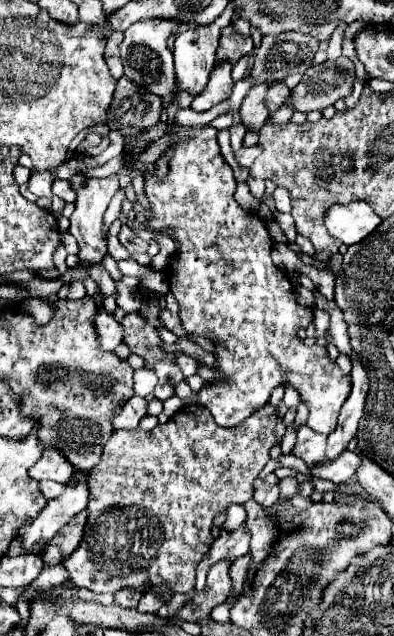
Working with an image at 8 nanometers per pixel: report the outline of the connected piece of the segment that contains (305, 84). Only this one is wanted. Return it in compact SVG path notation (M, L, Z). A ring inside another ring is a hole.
M339 57L337 61L325 61L321 65L313 65L303 73L301 83L291 89L285 105L291 105L293 111L309 113L323 111L327 105L333 105L337 99L347 97L351 93L351 85L355 79L355 65L347 57Z

